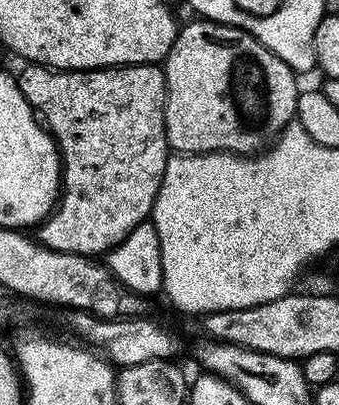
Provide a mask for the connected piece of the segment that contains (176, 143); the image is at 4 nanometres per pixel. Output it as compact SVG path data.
M193 19L190 25L182 24L177 30L177 38L171 47L171 51L163 62L165 71L165 134L169 140L170 150L182 153L235 153L238 155L256 155L266 148L280 134L286 125L294 120L297 112L297 86L298 78L291 67L279 59L263 43L250 37L247 31L237 29L233 25L219 25L216 21Z

